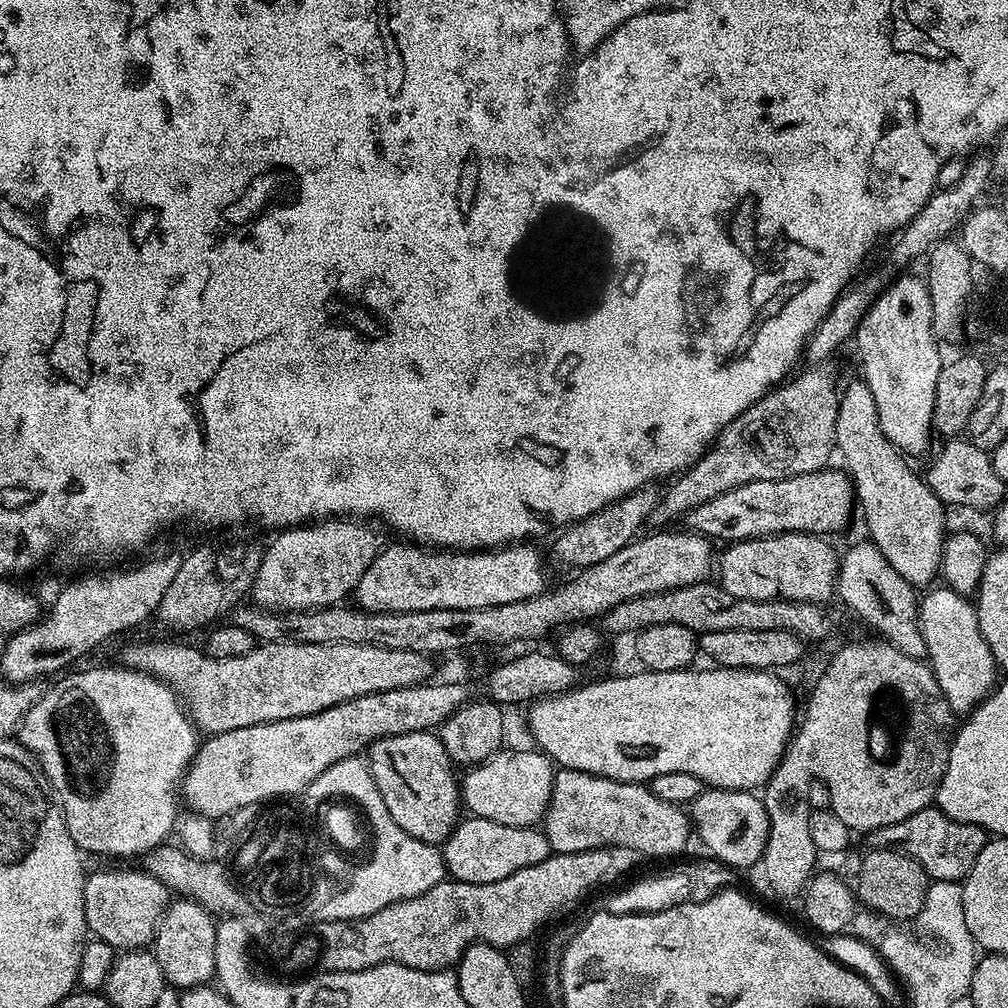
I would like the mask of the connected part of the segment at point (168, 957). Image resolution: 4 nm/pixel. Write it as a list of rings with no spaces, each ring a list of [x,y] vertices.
[[[176,898],[165,908],[160,918],[160,927],[154,937],[154,955],[162,974],[169,985],[176,990],[193,988],[209,983],[216,975],[214,962],[214,942],[216,925],[212,913],[201,904],[195,904],[190,898]]]

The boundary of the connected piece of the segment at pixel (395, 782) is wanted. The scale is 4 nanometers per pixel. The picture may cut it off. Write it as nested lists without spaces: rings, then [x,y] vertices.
[[[429,730],[376,740],[367,749],[366,763],[394,822],[398,822],[410,838],[443,845],[461,819],[462,797],[458,776],[452,773],[452,758],[446,754],[439,735]]]

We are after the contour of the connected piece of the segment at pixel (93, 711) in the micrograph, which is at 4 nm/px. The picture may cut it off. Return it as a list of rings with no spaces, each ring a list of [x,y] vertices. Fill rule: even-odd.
[[[127,666],[119,667],[88,668],[85,672],[72,670],[61,675],[55,681],[57,684],[53,686],[52,693],[41,691],[34,706],[30,706],[18,729],[18,739],[32,753],[50,788],[52,783],[51,791],[64,814],[70,838],[74,838],[81,853],[139,857],[152,848],[159,848],[171,837],[168,835],[172,827],[177,827],[176,811],[180,804],[182,808],[178,793],[186,769],[196,756],[198,729],[183,703],[167,684],[161,684],[159,678],[148,672],[138,672]],[[74,738],[78,738],[78,756],[74,744],[70,748],[70,740]],[[70,762],[76,762],[76,780]]]

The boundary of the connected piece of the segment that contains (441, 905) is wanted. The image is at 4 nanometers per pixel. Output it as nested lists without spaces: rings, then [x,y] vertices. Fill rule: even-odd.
[[[613,846],[574,854],[557,852],[538,862],[538,866],[526,866],[526,870],[510,874],[510,878],[502,878],[502,882],[467,884],[461,880],[445,878],[438,886],[414,898],[399,900],[374,914],[361,916],[358,920],[331,920],[321,923],[318,937],[322,947],[318,964],[325,972],[357,972],[379,964],[401,964],[414,970],[442,972],[459,964],[461,954],[471,944],[489,944],[507,950],[514,944],[522,944],[535,937],[536,928],[542,927],[547,920],[555,921],[564,914],[559,912],[564,912],[571,904],[578,903],[596,883],[604,884],[607,880],[630,871],[636,863],[641,863],[641,860],[638,850]]]

